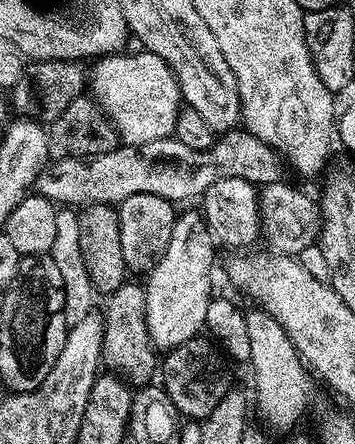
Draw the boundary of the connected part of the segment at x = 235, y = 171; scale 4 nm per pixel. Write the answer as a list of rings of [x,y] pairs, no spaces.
[[[237,128],[221,133],[209,150],[195,150],[173,136],[150,140],[150,144],[141,146],[121,144],[93,158],[58,158],[44,167],[34,190],[64,208],[119,204],[126,196],[142,192],[181,204],[191,198],[199,199],[220,178],[241,178],[261,188],[283,179],[284,170],[286,163],[276,149],[249,134],[247,129]]]

